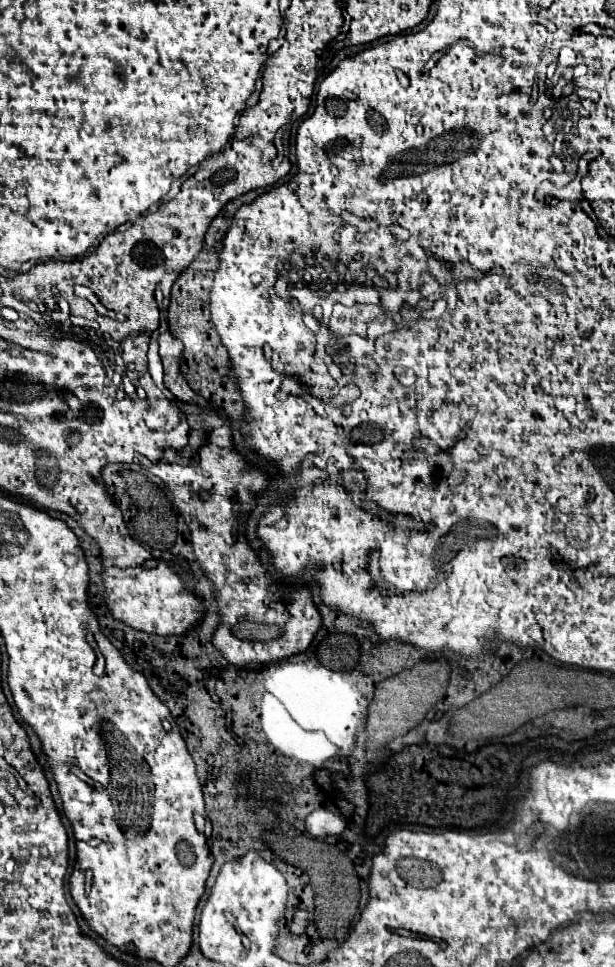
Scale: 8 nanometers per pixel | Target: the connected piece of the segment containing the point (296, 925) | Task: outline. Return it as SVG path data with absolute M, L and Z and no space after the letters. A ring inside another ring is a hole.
M295 910L295 918L291 924L291 932L293 934L303 934L307 926L307 912L305 910Z

